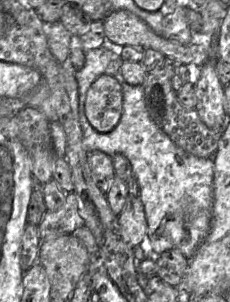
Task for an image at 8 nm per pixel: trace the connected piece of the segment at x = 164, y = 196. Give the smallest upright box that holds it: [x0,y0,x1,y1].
[74,43,214,259]

